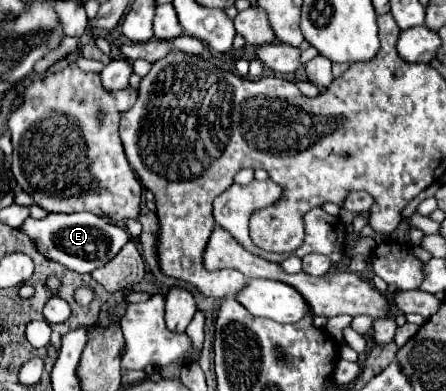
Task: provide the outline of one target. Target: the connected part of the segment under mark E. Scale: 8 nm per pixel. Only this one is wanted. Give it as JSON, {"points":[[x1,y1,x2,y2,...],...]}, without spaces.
{"points":[[49,213,45,219,27,219,21,227,37,245,37,249,65,265,71,271,77,273,91,273,97,267,103,267,113,259,113,253,119,253,121,247,129,241,129,235,125,229,111,225,103,217,97,217,93,213,71,213,71,215,59,215,59,213]]}

